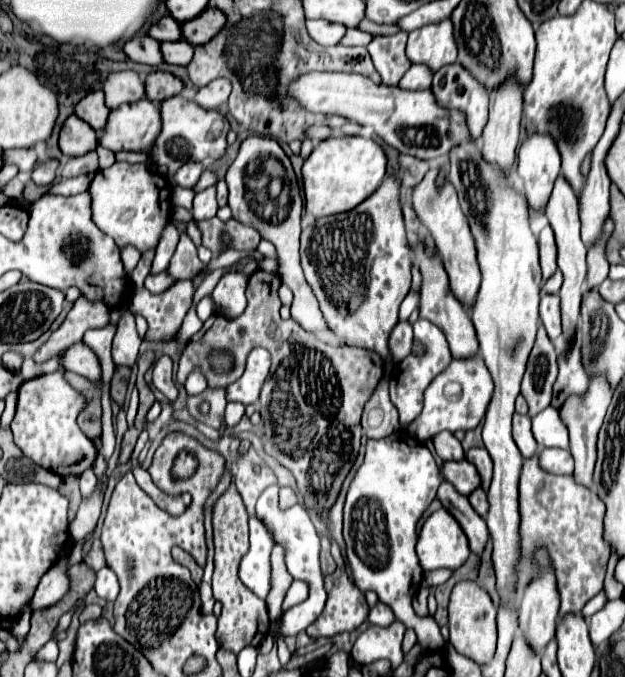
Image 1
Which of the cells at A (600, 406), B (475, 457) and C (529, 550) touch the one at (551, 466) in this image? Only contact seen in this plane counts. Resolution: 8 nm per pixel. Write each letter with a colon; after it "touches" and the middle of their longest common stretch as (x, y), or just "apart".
A: touches (573, 461)
B: apart
C: touches (550, 472)

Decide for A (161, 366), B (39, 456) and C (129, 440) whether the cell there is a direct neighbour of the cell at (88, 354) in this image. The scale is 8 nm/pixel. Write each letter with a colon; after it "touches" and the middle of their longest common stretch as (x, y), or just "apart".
A: apart
B: touches (57, 370)
C: apart

